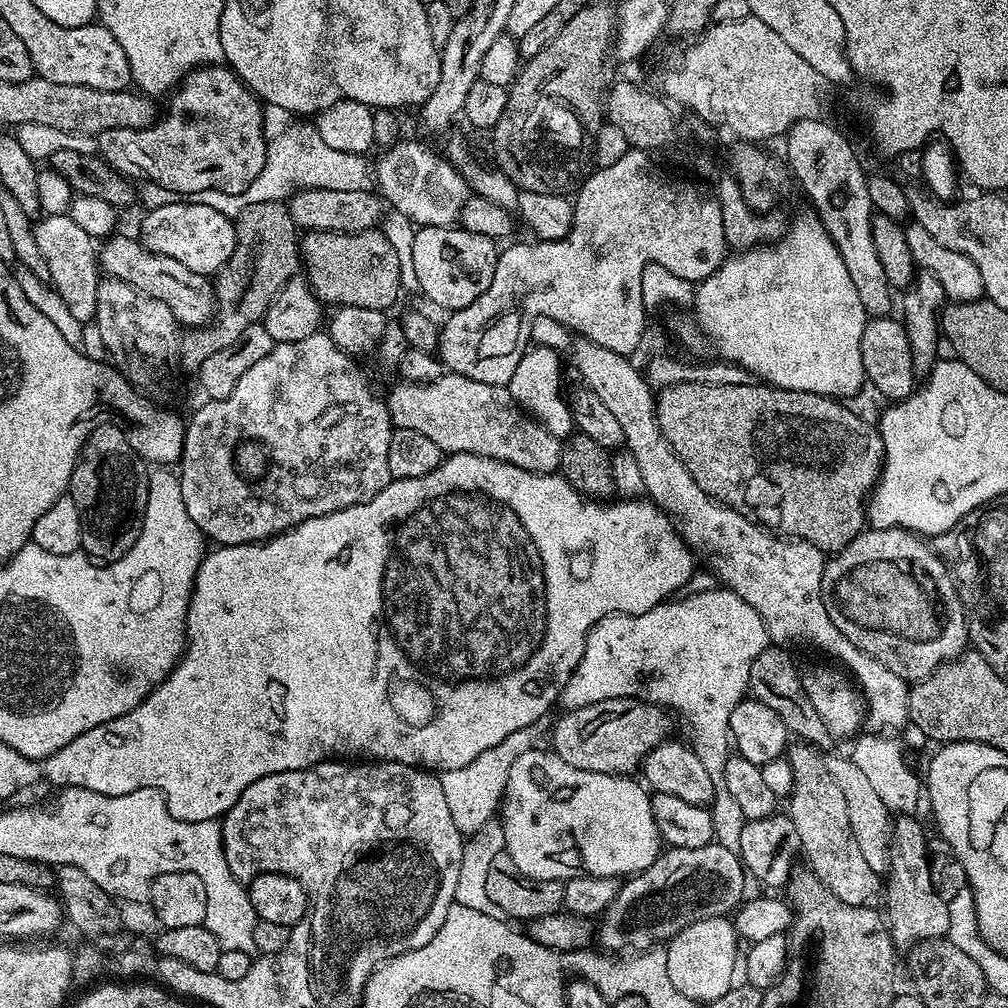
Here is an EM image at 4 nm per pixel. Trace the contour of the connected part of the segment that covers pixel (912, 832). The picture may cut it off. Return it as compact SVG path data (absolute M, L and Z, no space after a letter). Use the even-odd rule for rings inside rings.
M904 814L899 817L900 821L895 821L894 837L892 840L892 853L890 856L890 875L886 880L886 892L888 888L888 912L886 911L886 920L890 925L892 934L892 943L897 949L906 950L920 944L925 940L935 940L944 938L948 935L948 926L950 916L948 914L947 903L935 892L934 886L930 882L930 870L928 869L929 852L926 843L926 835L920 829L920 824L911 815Z

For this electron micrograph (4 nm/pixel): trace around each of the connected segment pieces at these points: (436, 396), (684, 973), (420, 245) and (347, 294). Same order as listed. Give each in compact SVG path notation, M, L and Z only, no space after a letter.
M445 374L429 384L396 382L392 393L386 396L386 403L396 428L409 428L418 430L418 434L426 434L426 438L430 438L430 442L434 442L434 446L438 446L441 453L478 454L543 476L555 473L559 469L560 459L564 453L561 437L550 434L540 425L539 420L525 412L508 393L507 387L474 382L474 378L465 376Z
M719 915L687 923L665 947L670 982L697 1004L707 1004L714 998L720 998L734 986L734 970L738 968L738 944L740 940L729 917L726 919L726 916Z
M461 226L451 227L417 227L414 234L412 257L414 258L414 274L416 284L440 308L455 310L470 306L490 286L490 278L494 278L494 268L498 255L497 241L488 236L467 232Z
M382 230L361 232L305 231L299 237L302 268L318 299L325 305L366 306L384 312L400 296L398 254Z

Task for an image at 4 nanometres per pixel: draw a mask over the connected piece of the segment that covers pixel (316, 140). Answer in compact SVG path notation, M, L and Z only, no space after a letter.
M293 122L280 137L269 143L267 148L266 162L263 164L262 174L258 174L254 178L254 182L247 187L241 194L227 194L222 190L198 190L183 192L181 196L178 192L172 191L169 188L162 187L155 181L145 181L144 186L140 186L138 190L138 198L141 205L147 211L157 209L158 206L166 206L179 203L198 206L209 206L212 210L217 210L220 214L224 214L227 218L234 220L240 215L244 208L249 208L251 205L257 205L258 202L268 201L283 201L291 197L295 190L308 188L321 188L322 190L360 190L366 191L371 189L374 184L374 176L370 171L370 164L364 161L363 155L355 156L344 150L334 150L328 143L322 139L317 127L308 122Z

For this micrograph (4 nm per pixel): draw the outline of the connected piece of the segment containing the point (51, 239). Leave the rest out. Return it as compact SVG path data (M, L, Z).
M68 214L45 215L37 219L33 234L39 250L42 250L42 257L49 266L51 287L55 288L62 302L66 302L70 314L74 314L77 325L93 323L95 307L98 306L98 288L102 279L102 272L98 267L97 241L72 221Z

